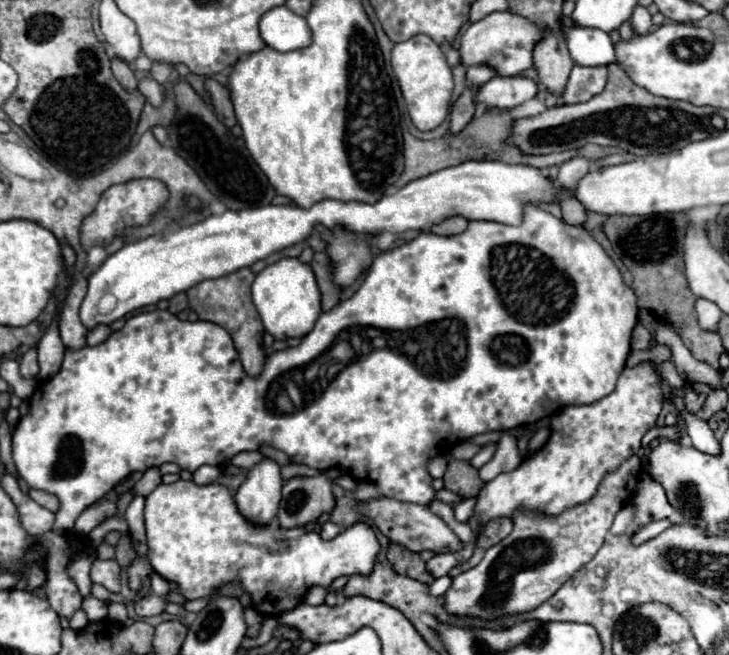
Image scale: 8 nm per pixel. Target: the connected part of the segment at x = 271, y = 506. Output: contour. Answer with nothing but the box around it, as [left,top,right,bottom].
[235,459,281,525]

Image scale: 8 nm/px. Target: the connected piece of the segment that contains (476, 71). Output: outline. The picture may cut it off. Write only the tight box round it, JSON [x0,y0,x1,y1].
[467,65,495,89]

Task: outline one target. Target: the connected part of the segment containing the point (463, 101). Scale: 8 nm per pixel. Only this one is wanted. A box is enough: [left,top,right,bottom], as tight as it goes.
[449,91,475,135]

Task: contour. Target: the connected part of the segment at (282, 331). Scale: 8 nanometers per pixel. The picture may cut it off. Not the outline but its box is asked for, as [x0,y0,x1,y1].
[253,259,321,339]

